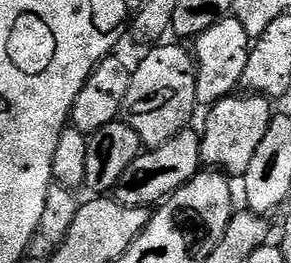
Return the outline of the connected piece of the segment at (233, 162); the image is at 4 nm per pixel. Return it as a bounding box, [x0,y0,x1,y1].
[201,94,275,177]

